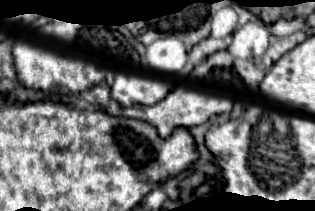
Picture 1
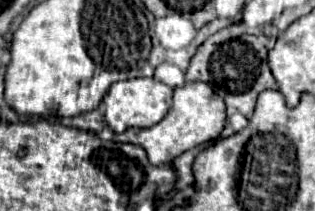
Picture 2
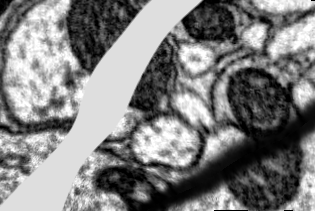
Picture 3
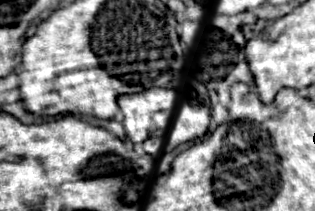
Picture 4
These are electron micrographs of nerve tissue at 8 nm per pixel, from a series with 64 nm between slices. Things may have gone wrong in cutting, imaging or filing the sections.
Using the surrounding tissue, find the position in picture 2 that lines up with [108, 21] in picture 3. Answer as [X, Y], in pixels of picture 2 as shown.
[114, 19]

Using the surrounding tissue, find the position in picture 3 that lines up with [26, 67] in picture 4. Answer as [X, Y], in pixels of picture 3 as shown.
[9, 68]

